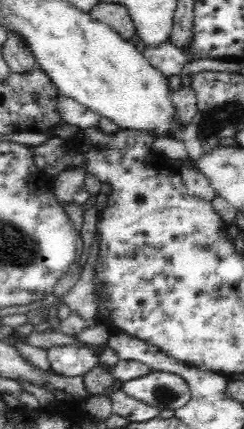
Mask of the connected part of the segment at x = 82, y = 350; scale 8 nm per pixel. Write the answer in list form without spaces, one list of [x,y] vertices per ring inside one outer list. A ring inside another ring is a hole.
[[[83,345],[55,346],[46,351],[52,373],[64,377],[82,377],[100,365],[93,350]]]

